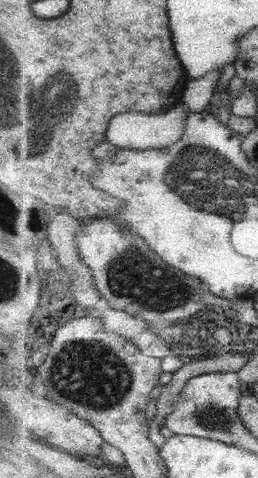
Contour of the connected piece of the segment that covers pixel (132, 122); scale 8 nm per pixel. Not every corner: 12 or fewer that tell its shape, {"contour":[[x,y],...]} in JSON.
{"contour":[[126,112],[109,125],[117,148],[154,151],[176,144],[191,112]]}

